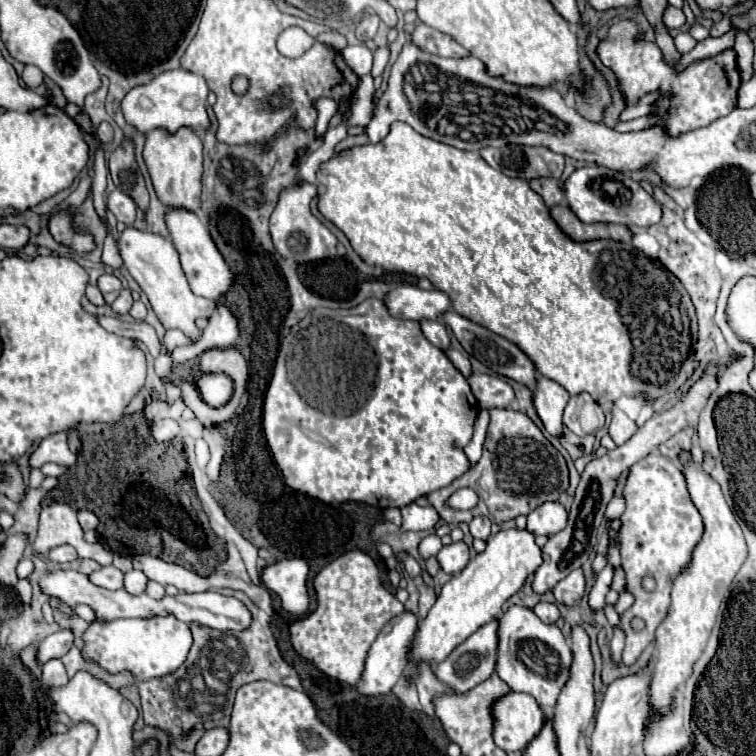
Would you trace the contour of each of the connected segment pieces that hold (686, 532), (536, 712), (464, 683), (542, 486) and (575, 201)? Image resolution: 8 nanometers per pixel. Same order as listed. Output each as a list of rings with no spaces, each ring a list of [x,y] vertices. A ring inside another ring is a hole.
[[[651,452],[647,458],[643,458],[631,468],[623,496],[627,508],[621,516],[619,530],[621,566],[627,574],[627,590],[635,596],[633,606],[621,618],[621,628],[627,634],[623,662],[633,664],[643,652],[643,648],[653,640],[657,626],[667,614],[671,582],[689,564],[691,550],[703,534],[703,522],[699,510],[691,502],[691,496],[687,492],[687,480],[681,470],[669,458],[655,452]],[[645,574],[651,574],[657,580],[657,588],[653,592],[645,592],[641,588],[641,578]],[[635,616],[645,622],[643,630],[631,628],[631,620]]]
[[[509,692],[491,704],[493,740],[505,750],[523,750],[543,726],[543,712],[533,696]]]
[[[497,620],[481,626],[475,634],[471,634],[463,644],[459,644],[443,662],[433,664],[433,674],[447,684],[457,694],[467,694],[477,684],[485,682],[495,670],[495,652],[497,652]]]
[[[491,408],[489,416],[491,416],[491,422],[489,422],[487,438],[483,444],[481,460],[477,464],[473,464],[463,476],[453,480],[447,488],[427,494],[427,500],[437,510],[439,518],[451,526],[469,522],[471,516],[475,516],[475,514],[489,516],[495,524],[513,520],[519,514],[527,516],[527,512],[531,512],[531,508],[537,508],[543,502],[559,500],[559,494],[565,492],[569,486],[565,458],[543,436],[543,432],[527,418],[527,414],[511,410],[511,408]],[[463,486],[469,486],[479,494],[479,504],[477,504],[477,508],[467,510],[467,512],[451,510],[445,504],[447,496]]]
[[[585,166],[575,170],[567,182],[563,182],[563,190],[569,202],[569,208],[577,214],[579,220],[593,222],[613,222],[627,226],[653,226],[663,218],[663,210],[657,198],[653,198],[643,186],[617,170],[609,170],[603,166]]]

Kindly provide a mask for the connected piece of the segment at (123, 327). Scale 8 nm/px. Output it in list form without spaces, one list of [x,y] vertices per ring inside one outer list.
[[[97,316],[97,322],[109,332],[141,340],[147,346],[147,350],[151,352],[153,358],[159,356],[161,344],[159,344],[157,336],[155,336],[155,330],[149,324],[145,324],[145,322],[121,322],[117,318],[107,318],[107,316]]]

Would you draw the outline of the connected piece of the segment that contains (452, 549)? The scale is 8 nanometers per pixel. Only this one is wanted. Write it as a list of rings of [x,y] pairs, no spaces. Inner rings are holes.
[[[463,540],[461,542],[451,542],[449,546],[443,546],[439,550],[437,560],[439,560],[443,572],[459,574],[465,568],[465,564],[469,562],[469,548]]]

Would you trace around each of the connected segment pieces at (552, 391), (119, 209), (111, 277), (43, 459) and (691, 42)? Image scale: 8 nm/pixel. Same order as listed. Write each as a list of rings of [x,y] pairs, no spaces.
[[[537,376],[537,382],[531,392],[533,392],[533,406],[539,414],[545,430],[551,436],[559,436],[561,426],[563,426],[561,414],[563,414],[563,408],[567,406],[567,400],[569,400],[567,390],[545,376]]]
[[[113,190],[109,196],[107,196],[107,208],[115,214],[115,218],[119,222],[135,222],[135,202],[131,196],[127,196],[125,192],[121,190]]]
[[[103,274],[99,276],[99,290],[103,292],[107,304],[113,304],[113,300],[119,296],[121,292],[121,280],[115,274]]]
[[[57,432],[47,436],[29,456],[31,468],[41,468],[47,462],[55,462],[59,466],[71,468],[77,462],[77,456],[67,446],[67,432]]]
[[[681,32],[681,34],[677,34],[677,38],[675,38],[675,48],[677,48],[677,52],[689,52],[695,44],[697,44],[697,40],[695,40],[689,32]]]

